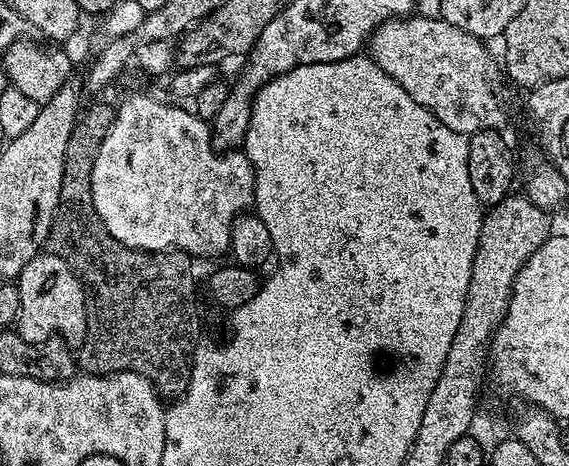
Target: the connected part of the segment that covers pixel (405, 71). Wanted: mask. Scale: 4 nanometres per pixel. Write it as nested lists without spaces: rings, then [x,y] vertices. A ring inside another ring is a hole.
[[[440,16],[417,17],[391,18],[382,22],[367,39],[368,57],[379,68],[383,68],[383,72],[387,72],[387,76],[391,76],[391,80],[395,80],[395,84],[399,84],[399,88],[403,88],[403,92],[407,92],[407,96],[415,100],[415,104],[427,108],[457,134],[468,136],[484,130],[500,131],[505,122],[505,110],[501,107],[501,98],[497,95],[496,88],[493,87],[493,62],[485,51],[486,43],[447,24]]]

